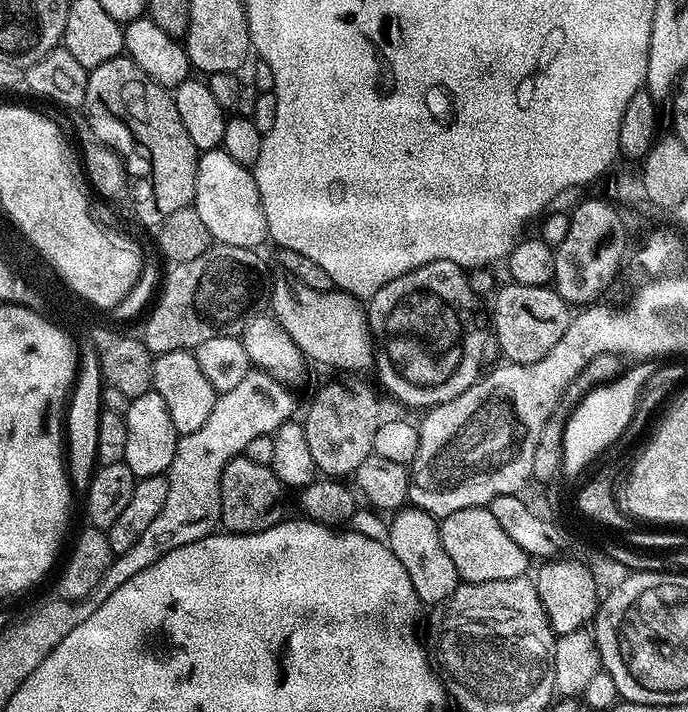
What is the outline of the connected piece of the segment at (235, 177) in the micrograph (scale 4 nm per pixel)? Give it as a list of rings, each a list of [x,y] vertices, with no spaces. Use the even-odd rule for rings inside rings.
[[[222,150],[203,153],[196,161],[194,207],[215,243],[259,249],[260,243],[269,239],[255,175],[249,165],[234,162],[234,158]]]

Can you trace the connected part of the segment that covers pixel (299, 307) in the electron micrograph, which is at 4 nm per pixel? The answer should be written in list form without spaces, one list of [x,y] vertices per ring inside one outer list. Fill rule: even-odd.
[[[285,275],[283,279],[272,285],[270,312],[305,357],[328,368],[341,368],[344,374],[364,374],[360,372],[371,366],[377,352],[365,305],[349,292],[310,290],[310,286],[302,286],[293,276]]]

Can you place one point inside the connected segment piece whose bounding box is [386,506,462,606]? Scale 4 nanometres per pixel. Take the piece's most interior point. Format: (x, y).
(414, 535)

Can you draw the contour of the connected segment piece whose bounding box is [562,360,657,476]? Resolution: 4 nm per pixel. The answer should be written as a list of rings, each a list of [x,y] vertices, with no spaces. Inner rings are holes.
[[[639,361],[625,369],[610,383],[591,391],[572,411],[564,431],[562,470],[566,476],[578,475],[596,456],[625,435],[634,414],[638,395],[656,370],[657,365],[653,361]]]

